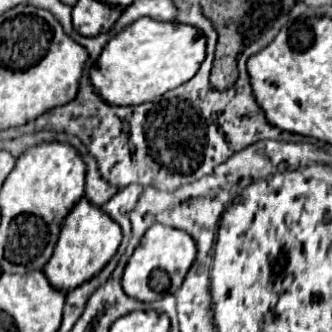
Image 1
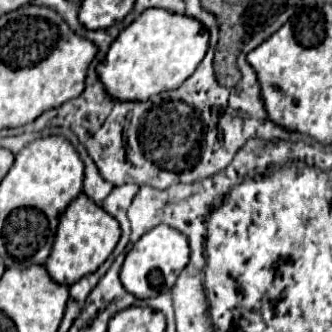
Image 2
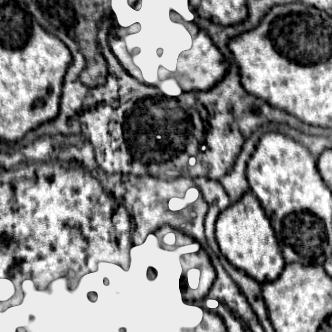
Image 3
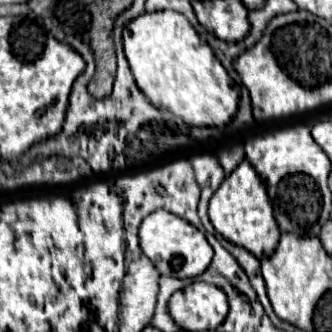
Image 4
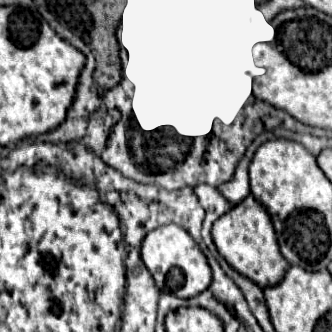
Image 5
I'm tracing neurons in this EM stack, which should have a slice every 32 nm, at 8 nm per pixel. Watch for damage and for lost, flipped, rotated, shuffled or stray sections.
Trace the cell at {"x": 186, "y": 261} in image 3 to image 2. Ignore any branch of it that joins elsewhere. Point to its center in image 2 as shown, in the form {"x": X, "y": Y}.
{"x": 154, "y": 264}

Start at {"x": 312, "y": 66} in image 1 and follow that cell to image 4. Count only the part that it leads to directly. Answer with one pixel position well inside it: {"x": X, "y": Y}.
{"x": 20, "y": 84}

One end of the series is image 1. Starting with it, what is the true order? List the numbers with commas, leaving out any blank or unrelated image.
1, 5, 2, 4, 3

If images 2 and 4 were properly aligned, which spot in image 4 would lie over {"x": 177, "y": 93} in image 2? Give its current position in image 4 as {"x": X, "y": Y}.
{"x": 156, "y": 115}

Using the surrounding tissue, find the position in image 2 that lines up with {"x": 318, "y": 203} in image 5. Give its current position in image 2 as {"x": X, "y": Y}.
{"x": 13, "y": 203}

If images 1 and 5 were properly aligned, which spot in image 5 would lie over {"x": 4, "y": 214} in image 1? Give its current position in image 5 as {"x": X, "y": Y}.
{"x": 329, "y": 211}

